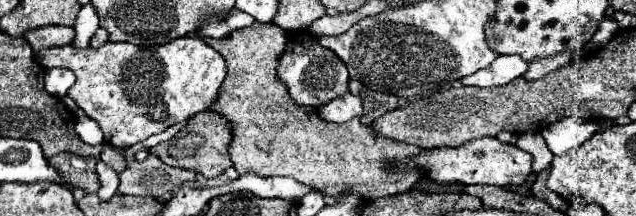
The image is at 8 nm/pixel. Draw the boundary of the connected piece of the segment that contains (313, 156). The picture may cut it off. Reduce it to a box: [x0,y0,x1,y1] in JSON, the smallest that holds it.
[204,21,422,199]

